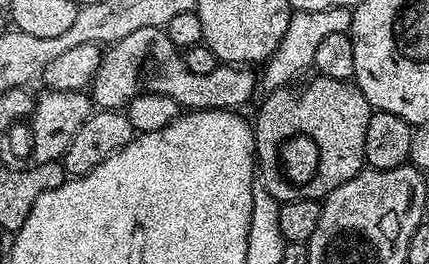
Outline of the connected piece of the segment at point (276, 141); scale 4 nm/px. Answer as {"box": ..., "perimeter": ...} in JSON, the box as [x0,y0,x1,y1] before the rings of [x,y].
{"box":[253,75,371,203],"perimeter":[[[320,75],[296,97],[292,88],[282,87],[264,94],[265,102],[257,109],[253,137],[257,140],[256,168],[264,192],[277,203],[307,199],[316,201],[329,196],[335,187],[347,183],[365,165],[363,139],[367,139],[367,123],[371,106],[352,80],[340,81]]]}

